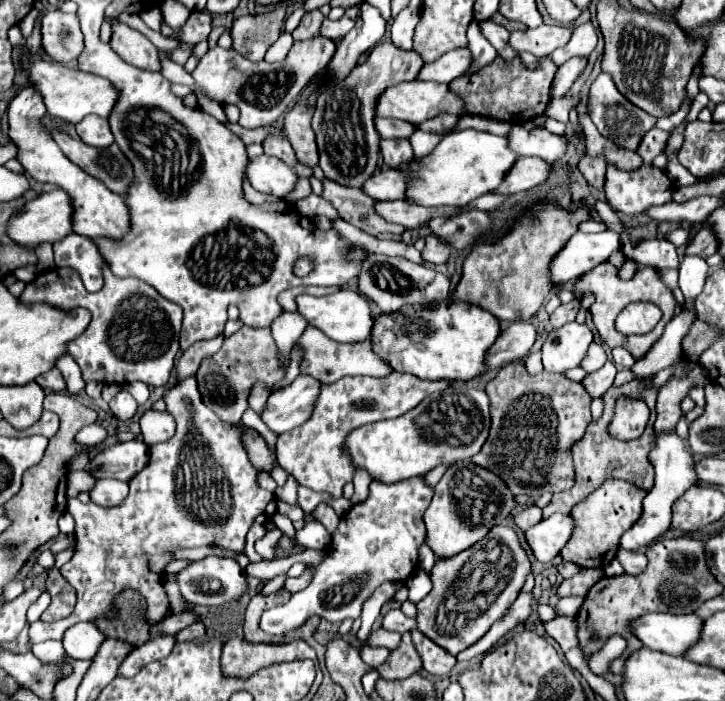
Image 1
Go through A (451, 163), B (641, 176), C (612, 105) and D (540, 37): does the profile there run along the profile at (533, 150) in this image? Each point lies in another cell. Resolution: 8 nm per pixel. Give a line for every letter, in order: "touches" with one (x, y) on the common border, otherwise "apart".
A: touches (509, 147)
B: apart
C: apart
D: apart

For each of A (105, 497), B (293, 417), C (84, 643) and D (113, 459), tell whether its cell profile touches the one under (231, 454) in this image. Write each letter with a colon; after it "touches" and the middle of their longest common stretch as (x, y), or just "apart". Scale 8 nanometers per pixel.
A: touches (113, 505)
B: apart
C: touches (74, 624)
D: touches (144, 466)

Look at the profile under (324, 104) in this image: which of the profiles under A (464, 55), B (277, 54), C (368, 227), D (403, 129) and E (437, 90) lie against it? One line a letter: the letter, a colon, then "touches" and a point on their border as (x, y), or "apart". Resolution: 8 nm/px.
A: touches (419, 70)
B: apart
C: touches (342, 184)
D: touches (375, 128)
E: touches (386, 88)

